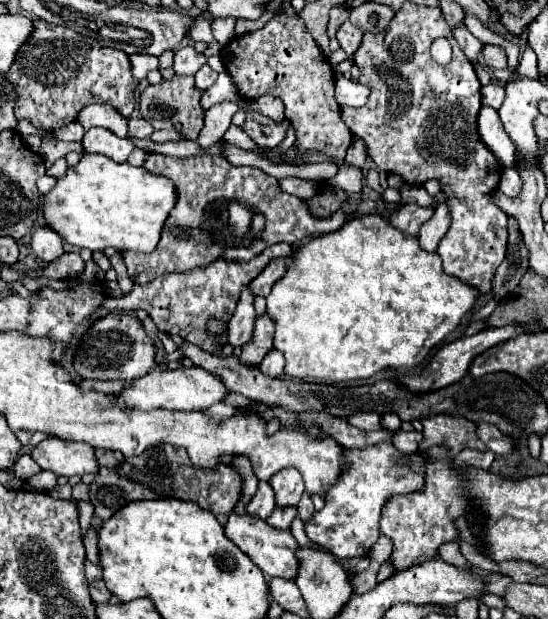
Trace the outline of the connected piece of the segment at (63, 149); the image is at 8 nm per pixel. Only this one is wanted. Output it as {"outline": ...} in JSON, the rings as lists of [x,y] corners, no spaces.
{"outline":[[[42,140],[42,158],[44,158],[46,162],[53,163],[59,158],[64,157],[64,154],[68,154],[68,152],[86,154],[86,150],[82,148],[80,142],[65,142],[61,140],[51,142]]]}

